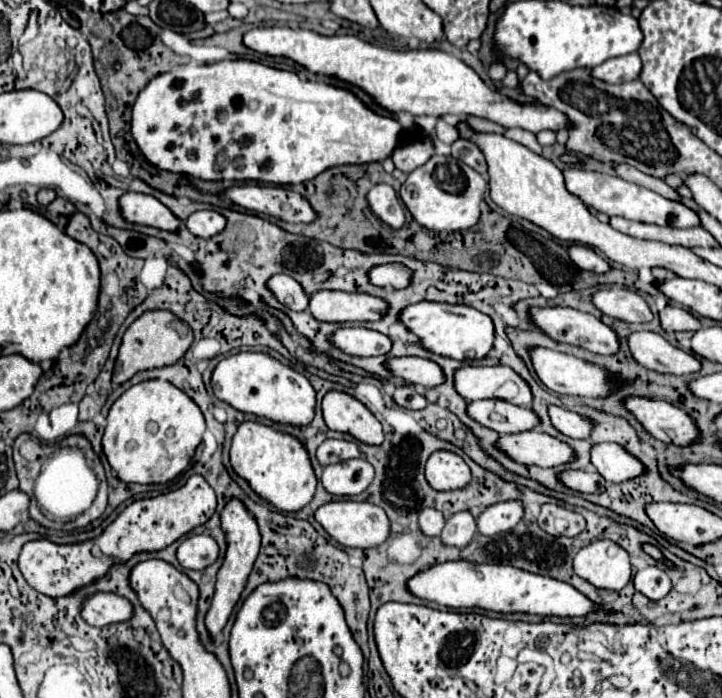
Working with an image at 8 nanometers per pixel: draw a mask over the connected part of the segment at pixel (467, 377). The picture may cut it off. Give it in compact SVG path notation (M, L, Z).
M463 366L455 372L455 390L469 402L499 398L525 408L531 404L527 382L509 366Z

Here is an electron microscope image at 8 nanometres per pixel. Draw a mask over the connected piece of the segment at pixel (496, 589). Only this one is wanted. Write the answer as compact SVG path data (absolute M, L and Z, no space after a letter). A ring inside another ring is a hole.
M463 560L445 562L429 568L427 572L419 572L409 580L409 590L423 598L449 608L481 608L499 614L509 612L527 612L535 616L587 616L589 612L601 610L599 604L591 602L577 588L567 582L559 582L549 576L531 574L513 566L503 564L469 564Z

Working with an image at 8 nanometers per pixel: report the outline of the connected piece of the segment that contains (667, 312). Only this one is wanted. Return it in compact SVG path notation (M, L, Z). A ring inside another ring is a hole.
M667 306L659 312L661 328L665 332L679 332L679 330L699 330L701 322L687 310L679 306Z

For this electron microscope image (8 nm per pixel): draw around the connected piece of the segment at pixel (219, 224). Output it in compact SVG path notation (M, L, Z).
M199 210L185 220L185 226L193 236L211 238L225 228L225 218L215 210Z

